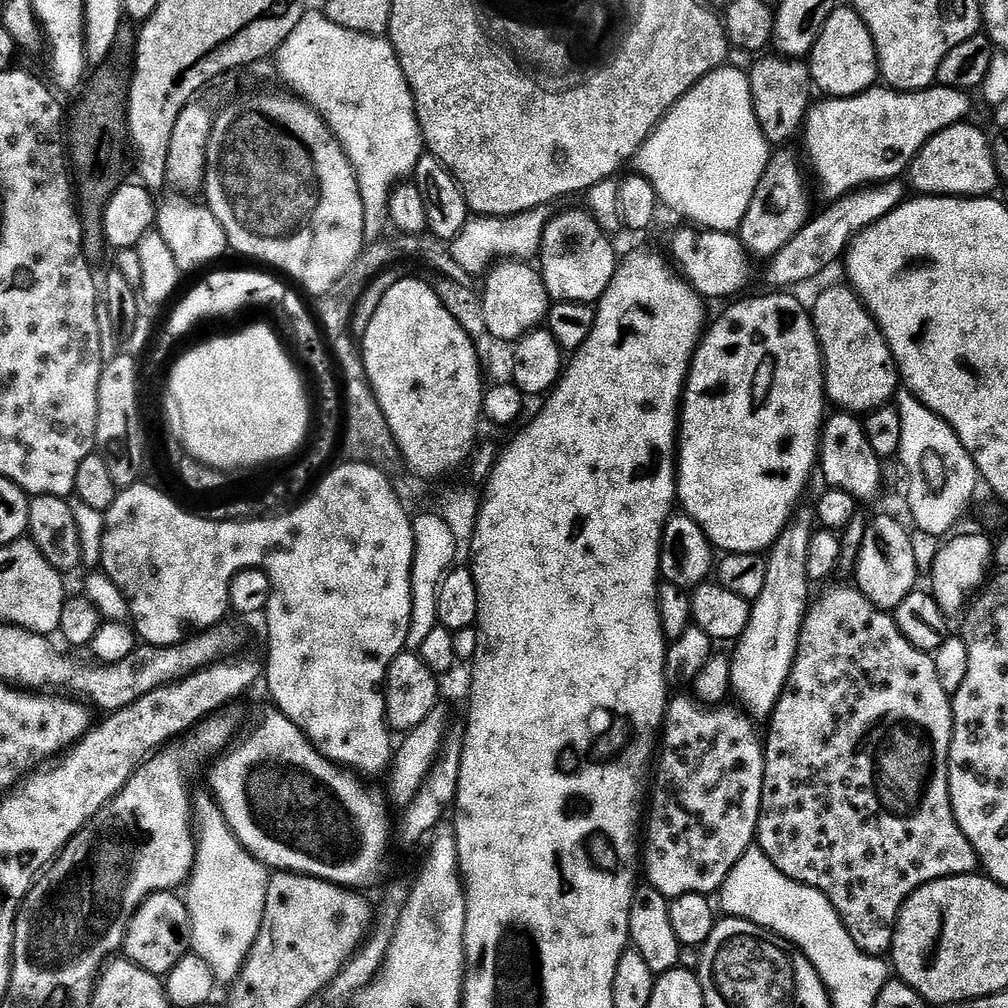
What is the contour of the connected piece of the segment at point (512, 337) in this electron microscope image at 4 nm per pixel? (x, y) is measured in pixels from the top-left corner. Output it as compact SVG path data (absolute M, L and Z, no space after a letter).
M515 258L505 259L483 277L482 283L486 330L490 330L493 341L518 341L526 333L537 331L545 323L550 297L543 276L531 263L521 262Z

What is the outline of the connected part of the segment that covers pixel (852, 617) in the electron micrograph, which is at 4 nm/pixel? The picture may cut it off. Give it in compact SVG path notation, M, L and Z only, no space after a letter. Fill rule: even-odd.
M836 584L833 588L828 588L820 597L813 599L809 603L807 612L804 613L804 625L800 628L800 641L798 642L798 650L796 657L792 663L792 669L788 675L788 681L784 687L784 692L780 696L776 708L770 717L768 732L766 728L766 743L764 745L764 785L762 786L762 802L760 803L760 817L758 818L758 826L756 827L756 840L758 847L766 854L766 858L770 858L770 862L774 862L774 866L778 866L778 870L782 874L786 874L786 878L797 880L799 884L810 886L814 890L821 892L826 899L834 906L834 910L842 918L842 922L846 926L846 930L850 934L850 938L854 938L854 942L863 952L869 952L872 956L880 956L887 953L892 946L892 935L896 933L896 920L900 916L900 908L907 902L908 898L915 894L922 885L929 884L935 880L941 880L947 876L967 876L975 873L978 868L978 857L974 846L966 838L966 834L958 826L956 815L952 809L952 799L950 798L950 786L948 785L948 755L950 754L950 746L952 745L952 701L950 693L942 690L942 682L938 682L938 670L936 669L936 658L931 652L923 652L913 646L909 640L902 634L902 630L896 624L895 615L889 614L883 608L877 608L864 597L864 593L859 587L848 584Z

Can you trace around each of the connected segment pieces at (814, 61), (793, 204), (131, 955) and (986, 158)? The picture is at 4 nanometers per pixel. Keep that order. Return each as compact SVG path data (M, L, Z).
M837 6L833 8L826 26L818 34L812 51L806 60L812 82L817 89L824 91L828 98L860 96L877 83L880 76L880 63L876 61L874 38L855 7Z
M773 159L764 172L762 182L750 202L750 210L746 210L746 218L740 223L738 235L740 243L743 244L746 253L753 256L764 256L771 258L786 246L797 234L803 230L804 225L808 223L810 213L808 213L808 200L804 197L804 182L800 178L800 172L792 164L783 164L782 161Z
M175 891L156 892L149 896L132 916L128 932L124 936L122 952L142 970L164 978L183 956L189 955L191 942L191 918L188 907Z
M961 122L942 130L926 142L926 146L912 161L906 176L911 187L925 196L954 196L980 198L998 184L996 167L992 161L992 145L986 132Z

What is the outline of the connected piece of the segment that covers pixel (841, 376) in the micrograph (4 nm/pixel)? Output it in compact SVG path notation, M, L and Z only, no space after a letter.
M851 287L828 288L817 298L816 305L811 305L810 311L820 343L820 355L824 358L824 391L827 399L831 403L833 400L837 409L853 414L867 414L876 408L885 407L898 391L898 369L890 346L864 301Z

